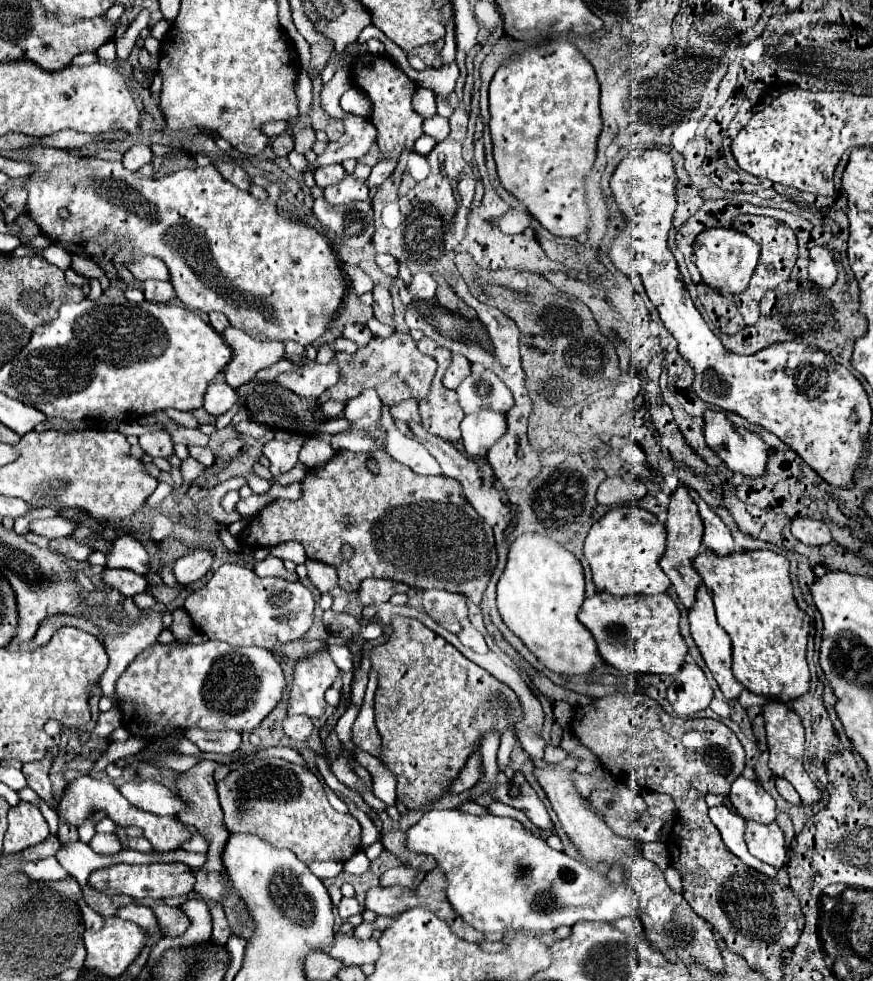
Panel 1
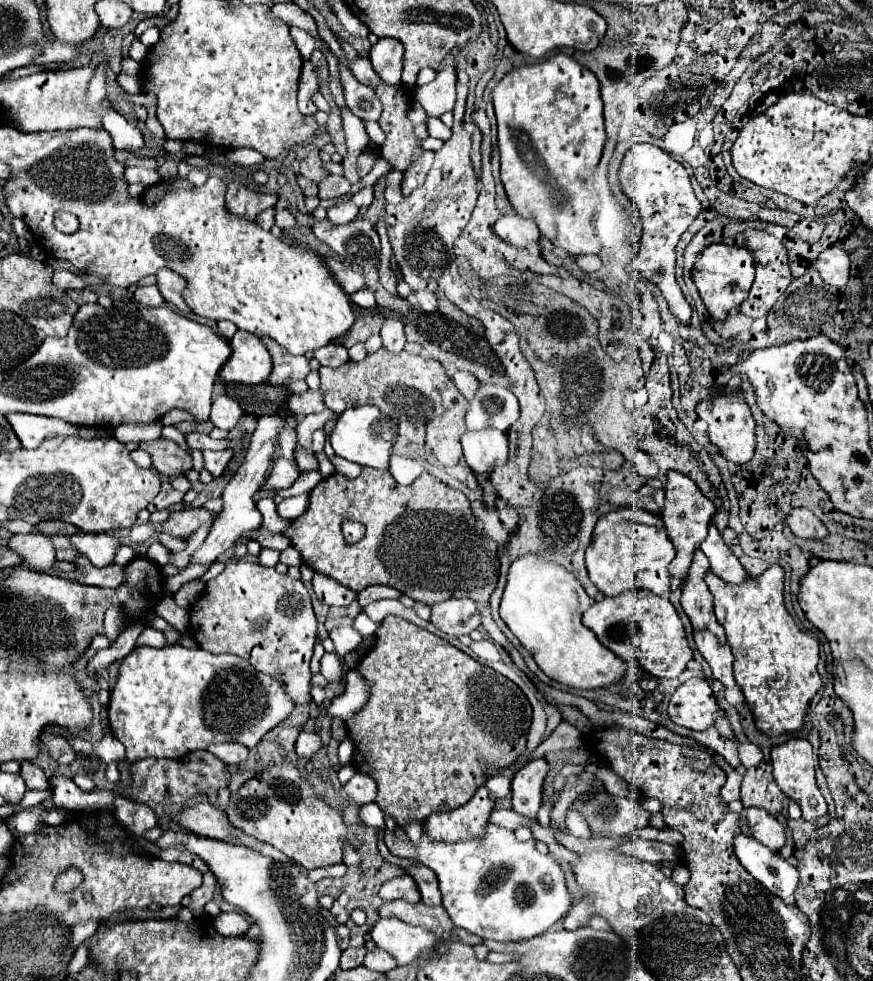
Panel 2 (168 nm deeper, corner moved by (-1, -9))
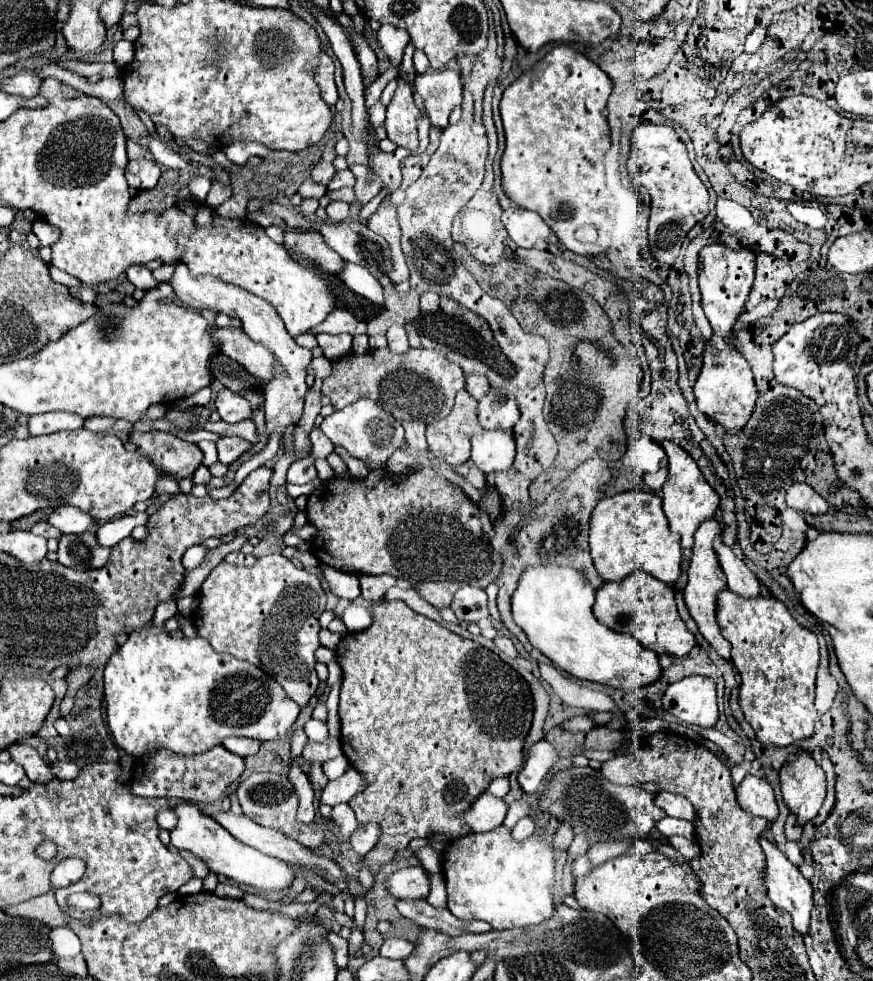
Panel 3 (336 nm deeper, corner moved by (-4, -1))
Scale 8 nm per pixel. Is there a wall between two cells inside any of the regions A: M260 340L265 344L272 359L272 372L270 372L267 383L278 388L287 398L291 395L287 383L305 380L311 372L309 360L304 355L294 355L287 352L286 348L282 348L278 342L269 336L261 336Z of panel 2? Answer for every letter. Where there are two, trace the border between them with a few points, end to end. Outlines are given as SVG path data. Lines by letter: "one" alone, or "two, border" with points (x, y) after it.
A: one

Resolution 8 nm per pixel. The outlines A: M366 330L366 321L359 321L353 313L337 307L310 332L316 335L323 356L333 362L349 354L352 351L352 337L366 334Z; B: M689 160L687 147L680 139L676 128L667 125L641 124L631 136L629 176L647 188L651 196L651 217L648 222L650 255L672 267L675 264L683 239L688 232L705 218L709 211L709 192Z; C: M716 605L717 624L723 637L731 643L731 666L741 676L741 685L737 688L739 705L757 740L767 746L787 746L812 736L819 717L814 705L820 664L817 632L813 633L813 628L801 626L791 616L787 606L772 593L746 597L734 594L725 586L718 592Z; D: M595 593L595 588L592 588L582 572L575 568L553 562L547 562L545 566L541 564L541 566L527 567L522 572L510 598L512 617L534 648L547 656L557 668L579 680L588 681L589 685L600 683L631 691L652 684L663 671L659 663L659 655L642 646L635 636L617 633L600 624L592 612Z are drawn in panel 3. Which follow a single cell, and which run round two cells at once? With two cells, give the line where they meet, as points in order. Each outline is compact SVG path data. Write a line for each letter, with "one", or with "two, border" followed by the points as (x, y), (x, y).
A: two, border (315, 334), (320, 332), (331, 334), (345, 332), (352, 336)
B: one
C: one
D: one

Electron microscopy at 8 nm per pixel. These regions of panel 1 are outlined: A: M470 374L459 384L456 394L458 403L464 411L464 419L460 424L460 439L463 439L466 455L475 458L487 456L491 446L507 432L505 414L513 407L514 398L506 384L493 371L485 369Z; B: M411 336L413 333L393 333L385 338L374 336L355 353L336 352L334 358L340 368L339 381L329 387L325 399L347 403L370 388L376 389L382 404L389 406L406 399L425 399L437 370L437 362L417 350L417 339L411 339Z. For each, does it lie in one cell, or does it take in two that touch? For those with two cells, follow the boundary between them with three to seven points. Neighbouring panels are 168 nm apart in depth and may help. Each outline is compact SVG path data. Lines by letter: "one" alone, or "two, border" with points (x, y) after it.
A: two, border (464, 414), (477, 412), (481, 408), (491, 408), (504, 414)
B: one

